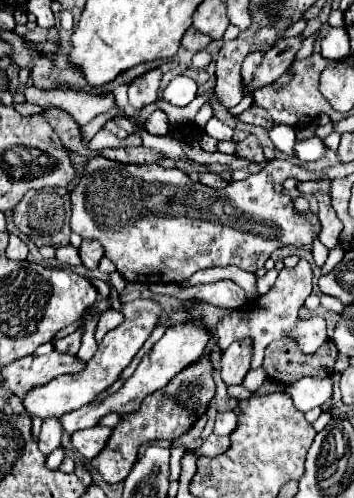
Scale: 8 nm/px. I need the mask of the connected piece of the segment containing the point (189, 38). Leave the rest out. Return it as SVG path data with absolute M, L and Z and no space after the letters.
M189 27L187 33L183 35L183 41L181 41L181 45L185 49L189 49L191 53L197 53L197 51L205 49L209 43L211 43L211 37L205 35L205 33L199 33L195 27Z

